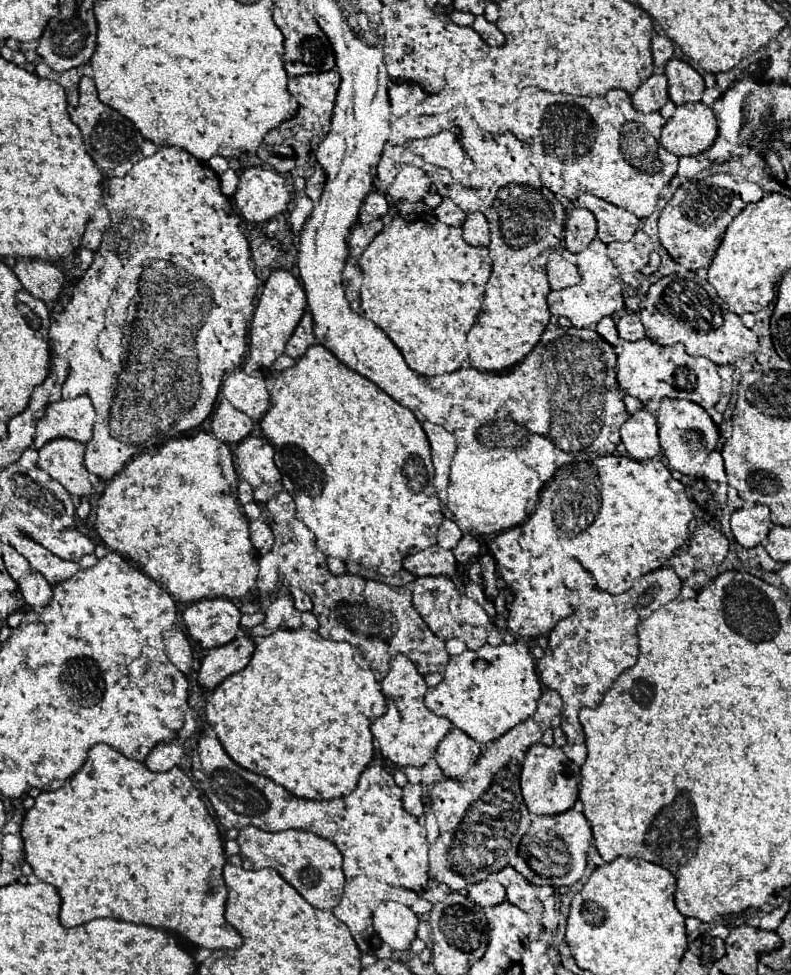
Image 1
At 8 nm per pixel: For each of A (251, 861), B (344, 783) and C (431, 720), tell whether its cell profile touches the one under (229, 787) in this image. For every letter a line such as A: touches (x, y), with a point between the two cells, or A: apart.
A: touches (307, 830)
B: touches (280, 784)
C: touches (382, 757)

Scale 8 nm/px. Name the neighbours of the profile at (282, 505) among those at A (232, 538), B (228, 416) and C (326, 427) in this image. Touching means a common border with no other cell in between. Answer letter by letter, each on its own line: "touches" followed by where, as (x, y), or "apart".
A: apart
B: apart
C: touches (293, 500)

